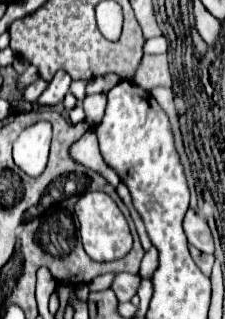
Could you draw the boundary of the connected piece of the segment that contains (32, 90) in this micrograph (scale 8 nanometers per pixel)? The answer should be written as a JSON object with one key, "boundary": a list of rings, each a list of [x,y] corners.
{"boundary":[[[38,79],[38,81],[34,81],[32,85],[28,85],[26,89],[24,89],[24,93],[20,95],[20,101],[28,101],[28,103],[34,103],[38,97],[40,97],[40,93],[46,89],[46,81],[44,79]]]}

